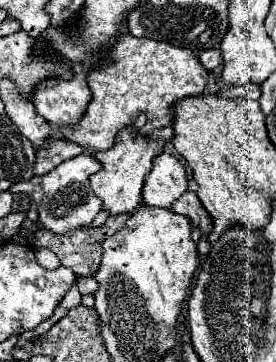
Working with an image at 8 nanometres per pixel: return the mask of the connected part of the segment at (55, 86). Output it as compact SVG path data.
M67 63L73 77L67 81L59 81L57 77L47 77L39 87L35 85L35 93L31 93L31 103L37 113L45 117L51 125L73 125L85 113L87 103L91 101L91 91L85 83L85 67Z

